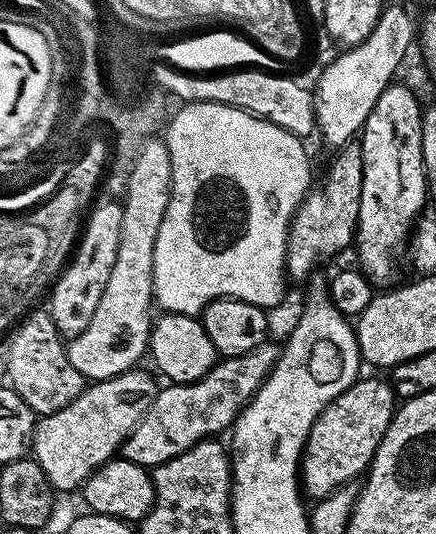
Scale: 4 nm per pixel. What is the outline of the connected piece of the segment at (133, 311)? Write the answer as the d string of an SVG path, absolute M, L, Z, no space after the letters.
M149 139L141 147L137 163L133 163L133 175L129 175L127 192L121 201L121 243L117 247L117 263L113 263L113 275L109 275L109 283L105 283L105 295L101 295L101 303L97 303L97 311L93 311L93 319L89 319L89 327L85 327L81 335L70 338L66 346L69 363L73 363L80 378L88 382L104 381L136 368L148 352L155 292L153 251L170 198L171 156L166 140Z

